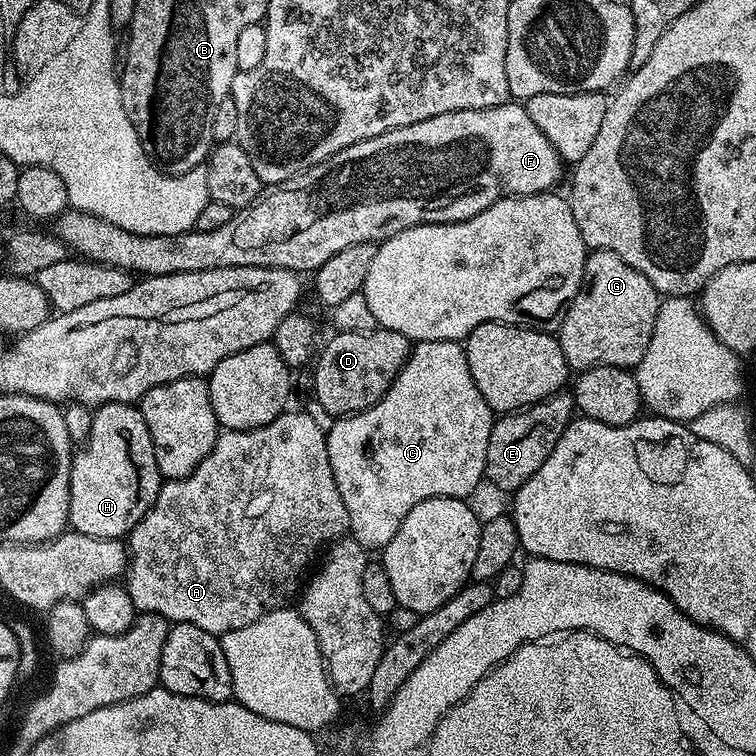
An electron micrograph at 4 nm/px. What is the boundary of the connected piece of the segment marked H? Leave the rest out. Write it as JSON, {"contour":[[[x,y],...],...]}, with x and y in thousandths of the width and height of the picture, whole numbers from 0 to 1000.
{"contour":[[[180,534],[131,536],[122,546],[119,575],[95,606],[95,620],[93,622],[93,664],[90,665],[90,690],[94,702],[107,704],[119,712],[140,712],[142,714],[157,714],[168,710],[175,700],[179,698],[181,690],[201,672],[201,667],[212,652],[213,639],[214,631],[209,622],[209,611],[204,606],[204,585],[198,579],[198,569],[193,563],[193,553],[188,553],[184,538]]]}

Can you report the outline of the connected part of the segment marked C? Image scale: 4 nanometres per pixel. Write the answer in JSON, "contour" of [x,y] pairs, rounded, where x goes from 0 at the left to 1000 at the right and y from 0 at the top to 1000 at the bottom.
{"contour":[[[557,450],[544,456],[540,476],[532,484],[532,489],[521,500],[516,516],[495,537],[485,540],[483,545],[467,545],[463,550],[451,550],[440,554],[434,570],[431,585],[431,601],[437,606],[437,622],[442,627],[442,638],[447,643],[447,653],[452,653],[452,669],[458,669],[460,681],[460,704],[464,713],[472,714],[483,728],[507,728],[526,706],[526,696],[532,696],[532,685],[553,669],[553,664],[569,659],[601,659],[611,661],[623,657],[628,648],[640,635],[640,618],[643,616],[643,585],[648,585],[648,569],[653,560],[651,538],[638,526],[638,516],[627,511],[627,500],[622,495],[622,484],[616,479],[614,455],[607,450]]]}

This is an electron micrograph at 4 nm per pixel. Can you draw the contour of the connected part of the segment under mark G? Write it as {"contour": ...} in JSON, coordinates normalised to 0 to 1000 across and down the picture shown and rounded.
{"contour":[[[807,331],[779,332],[772,345],[772,374],[738,430],[738,448],[753,488],[763,493],[791,484],[840,488],[860,458],[874,396],[860,368],[839,357],[833,347],[823,347]]]}

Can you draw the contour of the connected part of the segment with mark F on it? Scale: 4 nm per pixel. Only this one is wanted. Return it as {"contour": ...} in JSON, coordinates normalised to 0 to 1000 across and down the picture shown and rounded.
{"contour":[[[671,135],[656,139],[652,143],[640,144],[611,144],[601,146],[598,149],[579,151],[578,155],[563,156],[562,160],[548,161],[546,165],[532,167],[517,171],[511,176],[500,177],[499,181],[474,188],[468,193],[458,193],[447,204],[431,209],[426,216],[418,217],[414,222],[406,222],[403,228],[396,228],[382,238],[374,238],[366,243],[351,247],[336,267],[324,275],[313,275],[308,279],[304,294],[296,295],[290,304],[272,304],[271,307],[253,306],[237,307],[229,312],[200,312],[198,310],[177,310],[172,304],[161,304],[161,299],[151,299],[151,294],[140,294],[140,288],[130,288],[124,283],[106,280],[101,275],[91,274],[79,282],[73,292],[73,311],[83,323],[90,324],[91,335],[102,340],[122,344],[127,349],[139,349],[147,354],[159,354],[164,360],[172,360],[185,368],[198,365],[224,365],[225,362],[251,362],[267,357],[288,357],[290,354],[313,354],[315,352],[331,352],[332,354],[377,354],[393,362],[417,361],[419,354],[431,347],[431,341],[442,341],[447,331],[458,331],[464,323],[489,323],[507,320],[513,313],[526,310],[532,304],[545,302],[550,296],[599,296],[616,288],[627,288],[643,272],[659,267],[665,259],[700,259],[708,254],[722,254],[734,250],[735,242],[741,238],[741,221],[743,213],[728,188],[706,161],[701,161],[701,151],[697,142],[688,135]]]}

